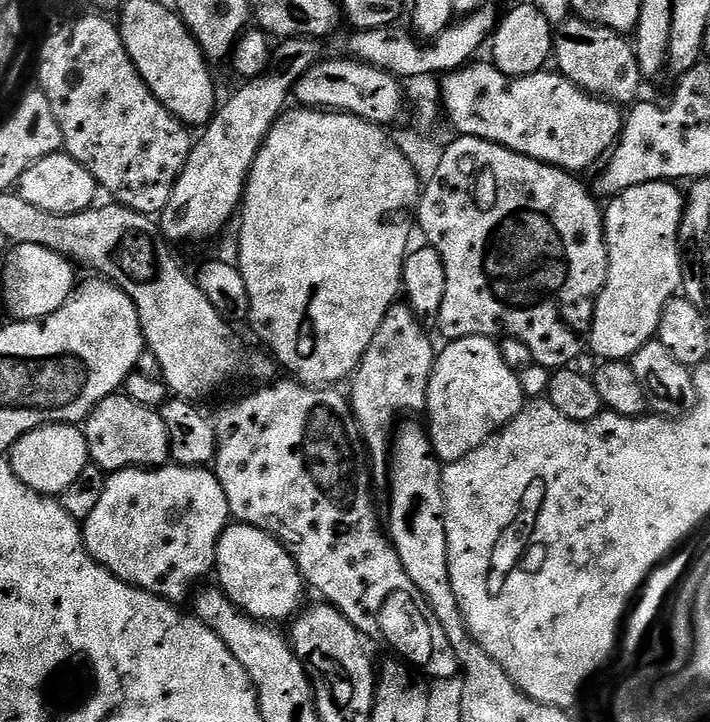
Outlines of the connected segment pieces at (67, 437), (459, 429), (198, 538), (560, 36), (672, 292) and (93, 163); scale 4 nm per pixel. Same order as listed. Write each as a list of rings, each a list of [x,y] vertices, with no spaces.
[[[44,424],[20,436],[11,450],[10,459],[14,474],[26,482],[30,490],[57,498],[63,497],[65,490],[74,486],[74,482],[78,482],[80,475],[90,466],[84,429],[74,424]]]
[[[471,336],[470,338],[462,338],[461,340],[453,340],[451,342],[445,343],[443,346],[443,350],[437,355],[436,362],[432,372],[432,378],[429,381],[429,390],[428,390],[428,405],[427,405],[427,415],[430,414],[430,420],[432,422],[432,428],[430,424],[430,435],[432,438],[432,451],[437,460],[440,461],[441,465],[447,466],[449,464],[453,464],[454,462],[458,462],[462,458],[466,458],[470,455],[474,450],[478,450],[481,448],[486,441],[491,440],[493,436],[496,435],[497,432],[503,430],[508,423],[511,422],[513,418],[515,418],[518,413],[523,411],[526,407],[526,397],[523,392],[523,388],[520,385],[520,377],[518,375],[517,369],[512,369],[510,365],[508,365],[508,360],[506,357],[500,353],[500,348],[495,339],[491,336]]]
[[[179,466],[123,468],[105,479],[102,499],[90,518],[82,521],[82,531],[88,553],[122,582],[153,592],[164,600],[181,602],[188,595],[191,597],[197,585],[204,582],[199,580],[213,575],[218,542],[229,523],[226,490],[222,490],[215,471]]]
[[[569,18],[559,25],[554,36],[555,67],[560,75],[574,82],[582,91],[599,96],[602,100],[610,100],[617,106],[631,105],[640,92],[642,73],[640,63],[636,61],[635,47],[624,40],[627,39],[612,28]]]
[[[659,180],[658,182],[646,182],[642,186],[630,186],[630,190],[611,197],[609,208],[604,212],[604,236],[608,239],[608,278],[606,286],[601,290],[600,296],[596,299],[596,309],[592,319],[592,331],[590,333],[590,352],[604,362],[628,362],[632,355],[652,341],[660,331],[662,316],[668,303],[677,299],[681,291],[686,275],[686,264],[682,259],[682,241],[680,239],[680,228],[684,225],[684,210],[686,207],[686,196],[683,191],[679,192],[675,183]]]
[[[89,14],[80,16],[70,33],[67,34],[67,32],[64,32],[63,36],[56,38],[55,41],[48,44],[48,47],[44,50],[43,79],[44,87],[48,89],[49,93],[47,98],[54,110],[54,114],[58,118],[60,129],[64,135],[63,151],[73,156],[82,166],[86,166],[86,170],[90,170],[90,174],[94,174],[97,185],[99,185],[103,191],[105,188],[105,190],[112,195],[109,197],[111,197],[115,203],[125,208],[133,208],[136,212],[141,212],[144,216],[156,218],[163,213],[164,208],[167,207],[170,202],[172,191],[176,183],[180,180],[180,176],[184,172],[184,167],[188,164],[188,159],[192,156],[194,136],[188,125],[183,124],[166,106],[162,106],[162,102],[158,102],[158,98],[146,86],[146,82],[138,74],[138,70],[134,66],[134,62],[122,42],[119,27],[117,27],[113,21],[111,24],[111,22],[104,17],[107,15],[96,15],[100,16],[89,16]]]

